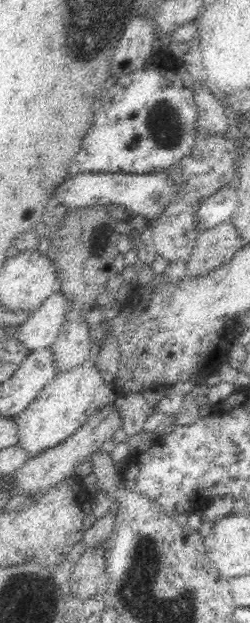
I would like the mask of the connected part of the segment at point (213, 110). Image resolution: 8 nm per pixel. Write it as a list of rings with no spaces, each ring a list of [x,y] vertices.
[[[193,86],[192,97],[195,98],[199,115],[196,118],[196,127],[210,135],[223,135],[229,129],[227,114],[220,100],[207,86]]]

